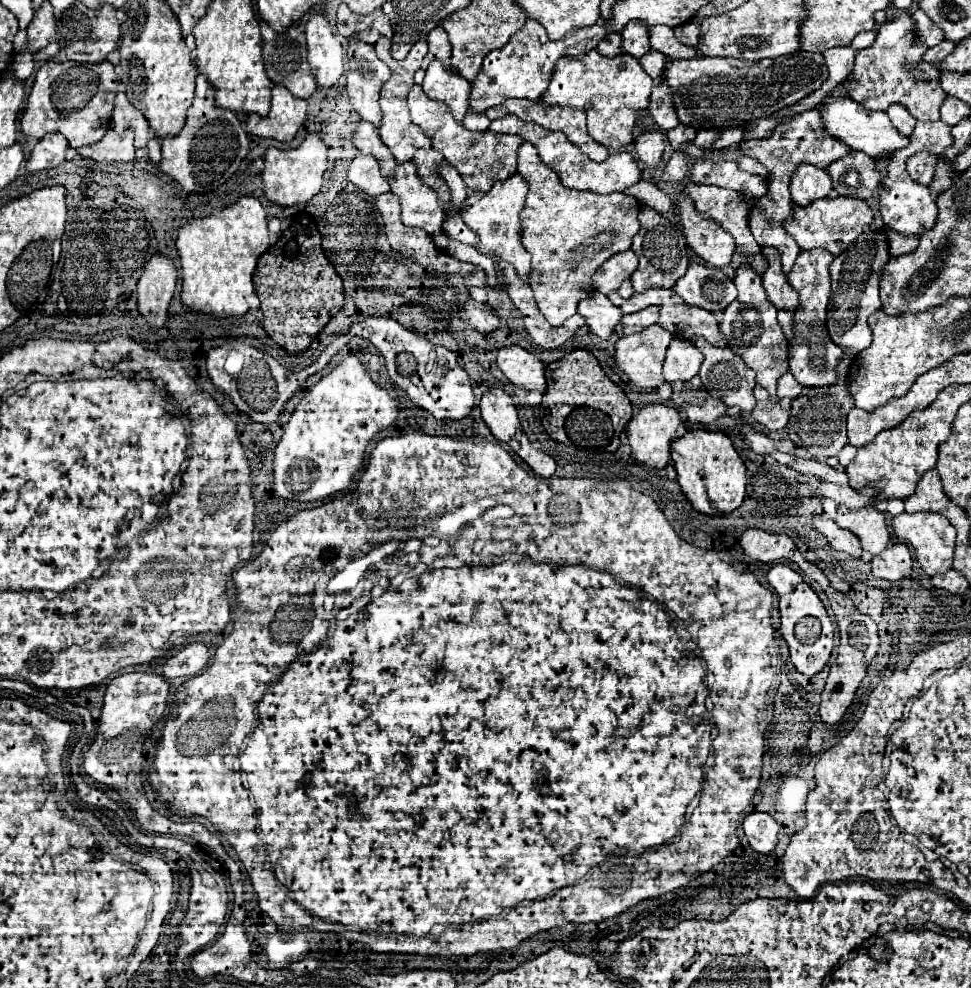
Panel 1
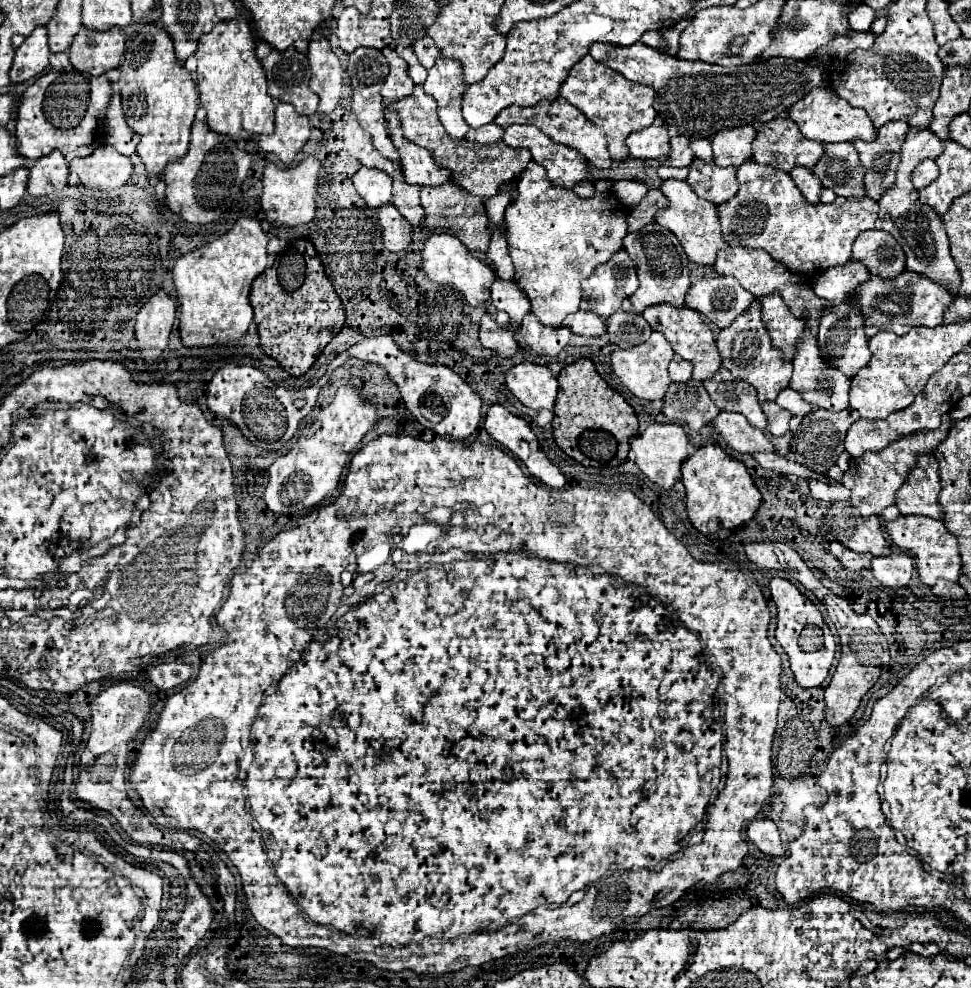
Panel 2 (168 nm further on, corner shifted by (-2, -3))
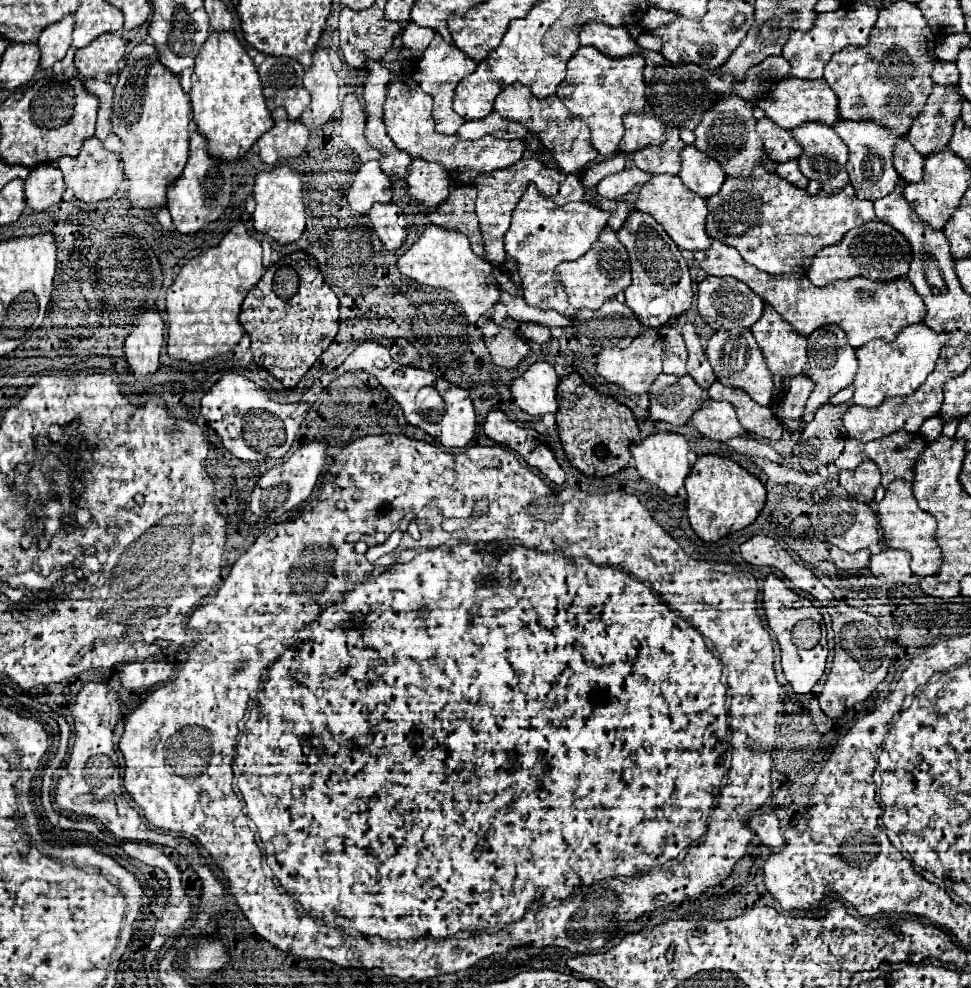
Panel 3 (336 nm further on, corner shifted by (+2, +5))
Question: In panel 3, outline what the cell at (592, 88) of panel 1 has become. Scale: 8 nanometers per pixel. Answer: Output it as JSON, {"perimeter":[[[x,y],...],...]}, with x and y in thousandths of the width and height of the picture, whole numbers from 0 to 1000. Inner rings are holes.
{"perimeter":[[[596,48],[584,64],[584,78],[574,88],[574,98],[590,116],[596,116],[607,124],[609,145],[621,159],[627,159],[637,151],[642,139],[642,116],[664,112],[662,68],[664,62],[660,56],[629,60],[613,48]]]}

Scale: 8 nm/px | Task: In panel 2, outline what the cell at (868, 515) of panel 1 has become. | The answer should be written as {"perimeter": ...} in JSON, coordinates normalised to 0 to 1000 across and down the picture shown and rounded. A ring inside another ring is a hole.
{"perimeter":[[[763,461],[763,469],[767,469],[771,481],[775,483],[778,491],[782,493],[786,501],[786,509],[778,521],[778,525],[761,537],[761,548],[763,550],[775,550],[775,548],[802,548],[802,550],[813,550],[827,568],[837,570],[837,566],[843,566],[843,558],[852,558],[852,550],[864,548],[868,554],[881,558],[881,560],[891,560],[895,558],[897,562],[909,562],[909,556],[913,554],[913,548],[909,544],[905,523],[883,523],[883,515],[874,511],[874,507],[860,507],[860,509],[846,509],[835,503],[833,491],[827,485],[796,479],[790,475],[784,475],[780,467],[775,467],[773,461]]]}

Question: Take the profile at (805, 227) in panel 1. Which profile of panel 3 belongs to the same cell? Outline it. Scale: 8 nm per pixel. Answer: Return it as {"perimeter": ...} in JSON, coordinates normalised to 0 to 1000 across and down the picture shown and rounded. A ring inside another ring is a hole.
{"perimeter":[[[778,167],[771,179],[749,179],[743,193],[728,201],[728,236],[747,248],[755,248],[763,260],[788,276],[831,276],[833,264],[848,250],[862,248],[870,236],[901,222],[899,205],[881,199],[878,187],[854,197],[833,197],[813,187],[800,175]]]}

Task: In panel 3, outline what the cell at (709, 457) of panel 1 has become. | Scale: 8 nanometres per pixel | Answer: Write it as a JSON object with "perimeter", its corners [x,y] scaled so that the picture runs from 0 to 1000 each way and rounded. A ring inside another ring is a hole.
{"perimeter":[[[732,459],[718,463],[710,483],[705,485],[705,495],[712,533],[724,548],[738,548],[773,531],[788,511],[788,493],[778,481],[757,467]],[[730,521],[736,521],[736,527],[730,527]]]}

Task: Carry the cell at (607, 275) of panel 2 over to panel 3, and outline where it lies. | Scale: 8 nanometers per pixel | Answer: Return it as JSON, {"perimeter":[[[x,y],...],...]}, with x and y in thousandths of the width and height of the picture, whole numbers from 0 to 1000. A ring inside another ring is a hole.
{"perimeter":[[[623,230],[615,242],[615,246],[602,256],[600,260],[592,264],[582,264],[574,270],[576,282],[582,288],[586,307],[592,313],[605,311],[605,313],[617,313],[625,303],[631,303],[637,295],[650,288],[650,272],[648,272],[648,258],[646,252],[637,246],[633,234],[629,230]]]}

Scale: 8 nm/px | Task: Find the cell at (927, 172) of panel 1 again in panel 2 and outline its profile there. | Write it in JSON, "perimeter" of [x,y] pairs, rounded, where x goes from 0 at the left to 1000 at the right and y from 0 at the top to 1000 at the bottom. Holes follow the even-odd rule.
{"perimeter":[[[951,161],[942,173],[940,173],[940,187],[942,191],[951,191],[957,185],[961,185],[965,181],[965,167],[961,161]]]}

